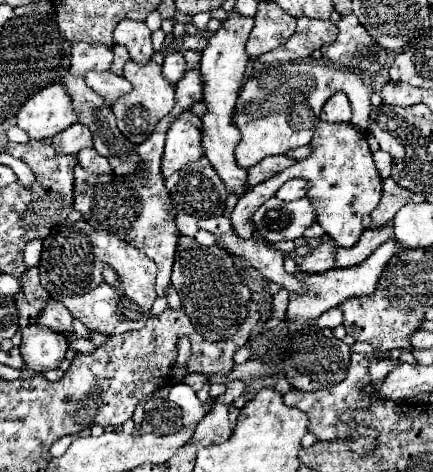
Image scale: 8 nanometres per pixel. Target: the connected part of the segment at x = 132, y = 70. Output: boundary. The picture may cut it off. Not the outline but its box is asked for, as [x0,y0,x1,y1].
[112,60,174,144]

